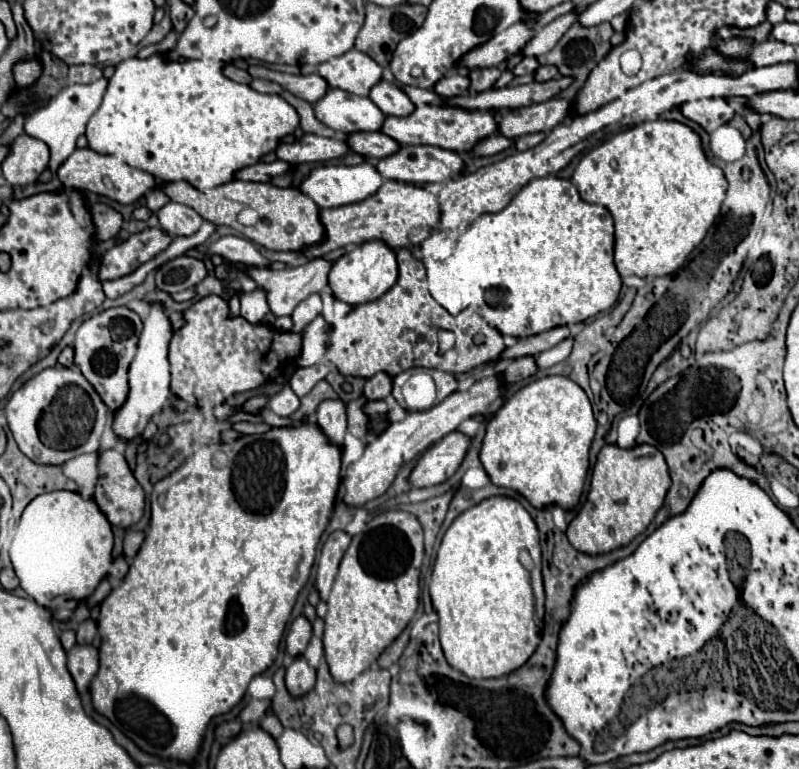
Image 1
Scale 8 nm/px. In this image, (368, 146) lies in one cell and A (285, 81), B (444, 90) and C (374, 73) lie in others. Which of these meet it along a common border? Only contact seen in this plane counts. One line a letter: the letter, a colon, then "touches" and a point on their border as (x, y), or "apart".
A: apart
B: apart
C: apart

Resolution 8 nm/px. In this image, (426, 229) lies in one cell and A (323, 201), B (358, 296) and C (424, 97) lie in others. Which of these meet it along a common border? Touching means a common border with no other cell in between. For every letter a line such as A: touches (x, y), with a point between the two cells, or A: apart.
A: touches (354, 202)
B: touches (374, 240)
C: apart

